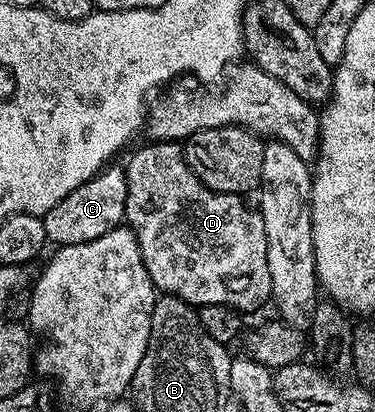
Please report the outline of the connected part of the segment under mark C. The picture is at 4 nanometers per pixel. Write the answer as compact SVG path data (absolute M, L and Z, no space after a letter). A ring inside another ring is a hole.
M104 168L94 177L90 177L81 187L69 191L69 195L65 195L65 199L61 199L57 207L43 214L45 235L52 246L62 247L89 243L93 239L101 239L101 235L120 228L124 224L127 216L125 211L127 174L122 168L111 168Z

